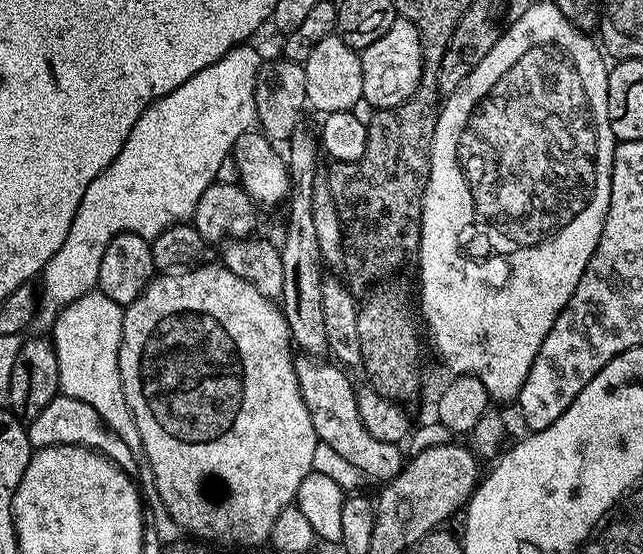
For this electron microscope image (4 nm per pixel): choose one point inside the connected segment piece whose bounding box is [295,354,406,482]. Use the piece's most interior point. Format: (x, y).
(332, 404)

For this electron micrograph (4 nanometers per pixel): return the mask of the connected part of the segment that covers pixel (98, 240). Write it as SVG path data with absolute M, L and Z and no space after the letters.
M245 42L232 48L218 62L206 66L206 70L198 70L182 86L170 90L162 98L158 98L144 111L142 118L134 122L134 130L126 138L118 158L110 162L86 186L86 194L82 194L82 202L78 206L78 214L74 214L74 222L70 222L70 234L66 234L66 242L58 246L58 254L50 258L44 267L42 281L38 288L38 307L35 323L41 324L44 330L51 329L56 323L56 315L61 308L70 306L82 294L93 291L98 282L98 266L102 266L102 254L106 254L106 246L123 232L133 232L145 238L162 234L175 224L191 221L194 210L198 206L198 198L211 184L217 183L220 167L231 157L232 147L242 134L253 131L257 127L256 107L254 106L254 82L258 78L258 70L262 63L262 55L251 43Z

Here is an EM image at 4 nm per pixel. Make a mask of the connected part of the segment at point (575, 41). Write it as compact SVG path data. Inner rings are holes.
M533 2L526 10L526 14L522 14L522 18L518 18L518 22L514 22L514 26L507 28L498 38L495 46L482 58L478 65L474 66L473 72L462 81L458 88L453 92L447 93L446 99L443 101L436 118L436 128L432 132L432 165L430 166L430 174L428 175L428 185L424 191L424 209L422 210L422 218L420 219L420 251L418 253L418 259L420 259L420 296L418 292L418 308L422 313L423 323L424 320L428 323L428 332L432 335L432 344L436 347L436 352L440 355L441 362L446 367L453 368L453 373L477 376L482 382L482 386L486 386L488 392L495 390L496 396L518 396L524 385L524 378L530 374L530 366L534 362L534 358L538 354L538 350L542 346L546 334L550 334L550 330L554 326L558 314L570 302L570 298L574 294L574 290L578 286L578 282L582 278L582 274L586 270L586 266L590 262L590 258L594 254L598 242L602 238L602 226L606 222L606 214L610 206L612 159L616 153L618 141L615 134L610 130L610 118L608 117L608 73L610 68L607 63L604 65L606 56L598 47L597 41L595 39L592 41L588 36L591 35L587 31L573 26L562 14L562 10L558 10L558 6L554 6L551 2L544 2L544 4Z

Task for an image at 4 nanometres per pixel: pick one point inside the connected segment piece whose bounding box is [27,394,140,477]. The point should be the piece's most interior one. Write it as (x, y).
(64, 421)

